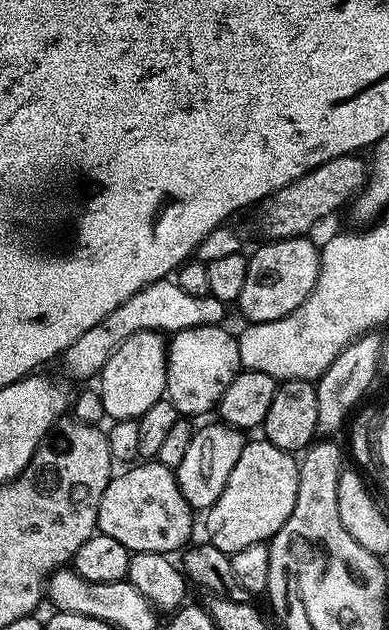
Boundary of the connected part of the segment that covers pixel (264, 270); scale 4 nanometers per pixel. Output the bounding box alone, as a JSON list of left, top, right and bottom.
[238,237,320,323]

